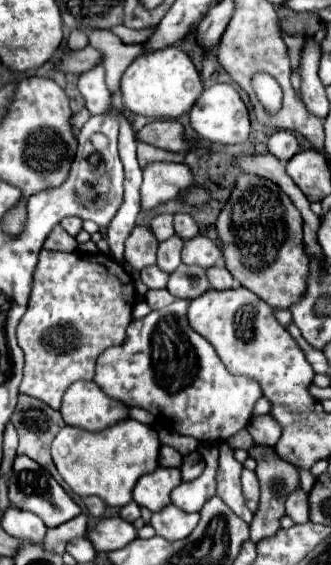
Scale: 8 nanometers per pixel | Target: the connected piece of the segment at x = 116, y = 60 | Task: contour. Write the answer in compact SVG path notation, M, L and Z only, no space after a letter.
M93 30L89 34L89 44L95 46L97 50L105 52L105 62L103 68L107 72L107 88L113 94L115 90L119 90L119 80L121 80L121 72L133 62L133 60L146 51L145 44L127 45L121 42L119 36L115 36L109 30Z

